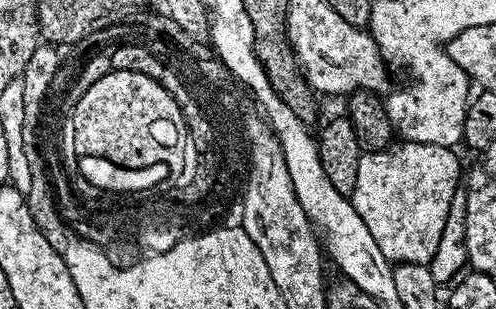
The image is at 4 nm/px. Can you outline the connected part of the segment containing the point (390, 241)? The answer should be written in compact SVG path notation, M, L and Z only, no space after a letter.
M423 142L394 143L378 152L365 152L357 163L357 181L351 197L355 210L359 210L359 218L367 222L367 230L375 238L380 250L390 263L430 265L437 254L445 228L449 220L449 211L453 208L453 199L458 199L457 183L462 183L463 168L461 160L452 148L443 146L427 146Z

